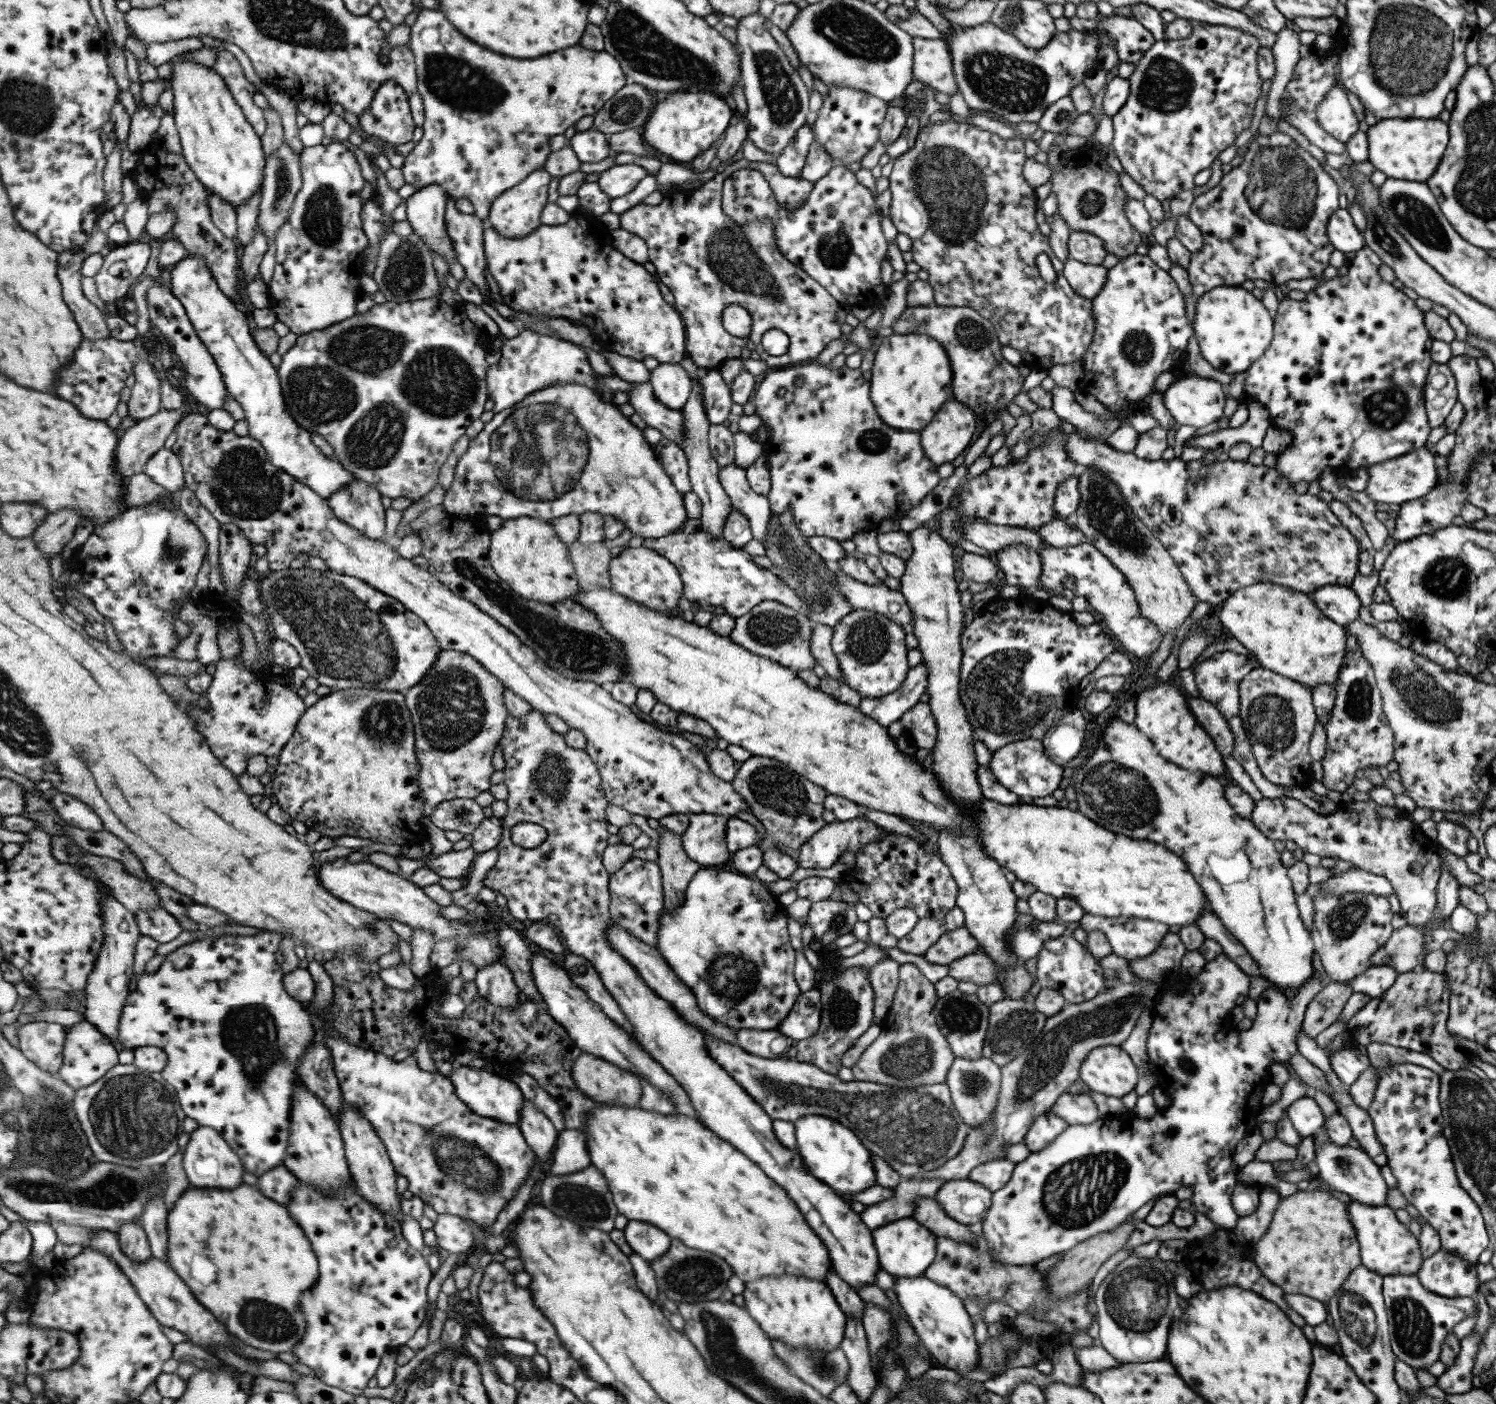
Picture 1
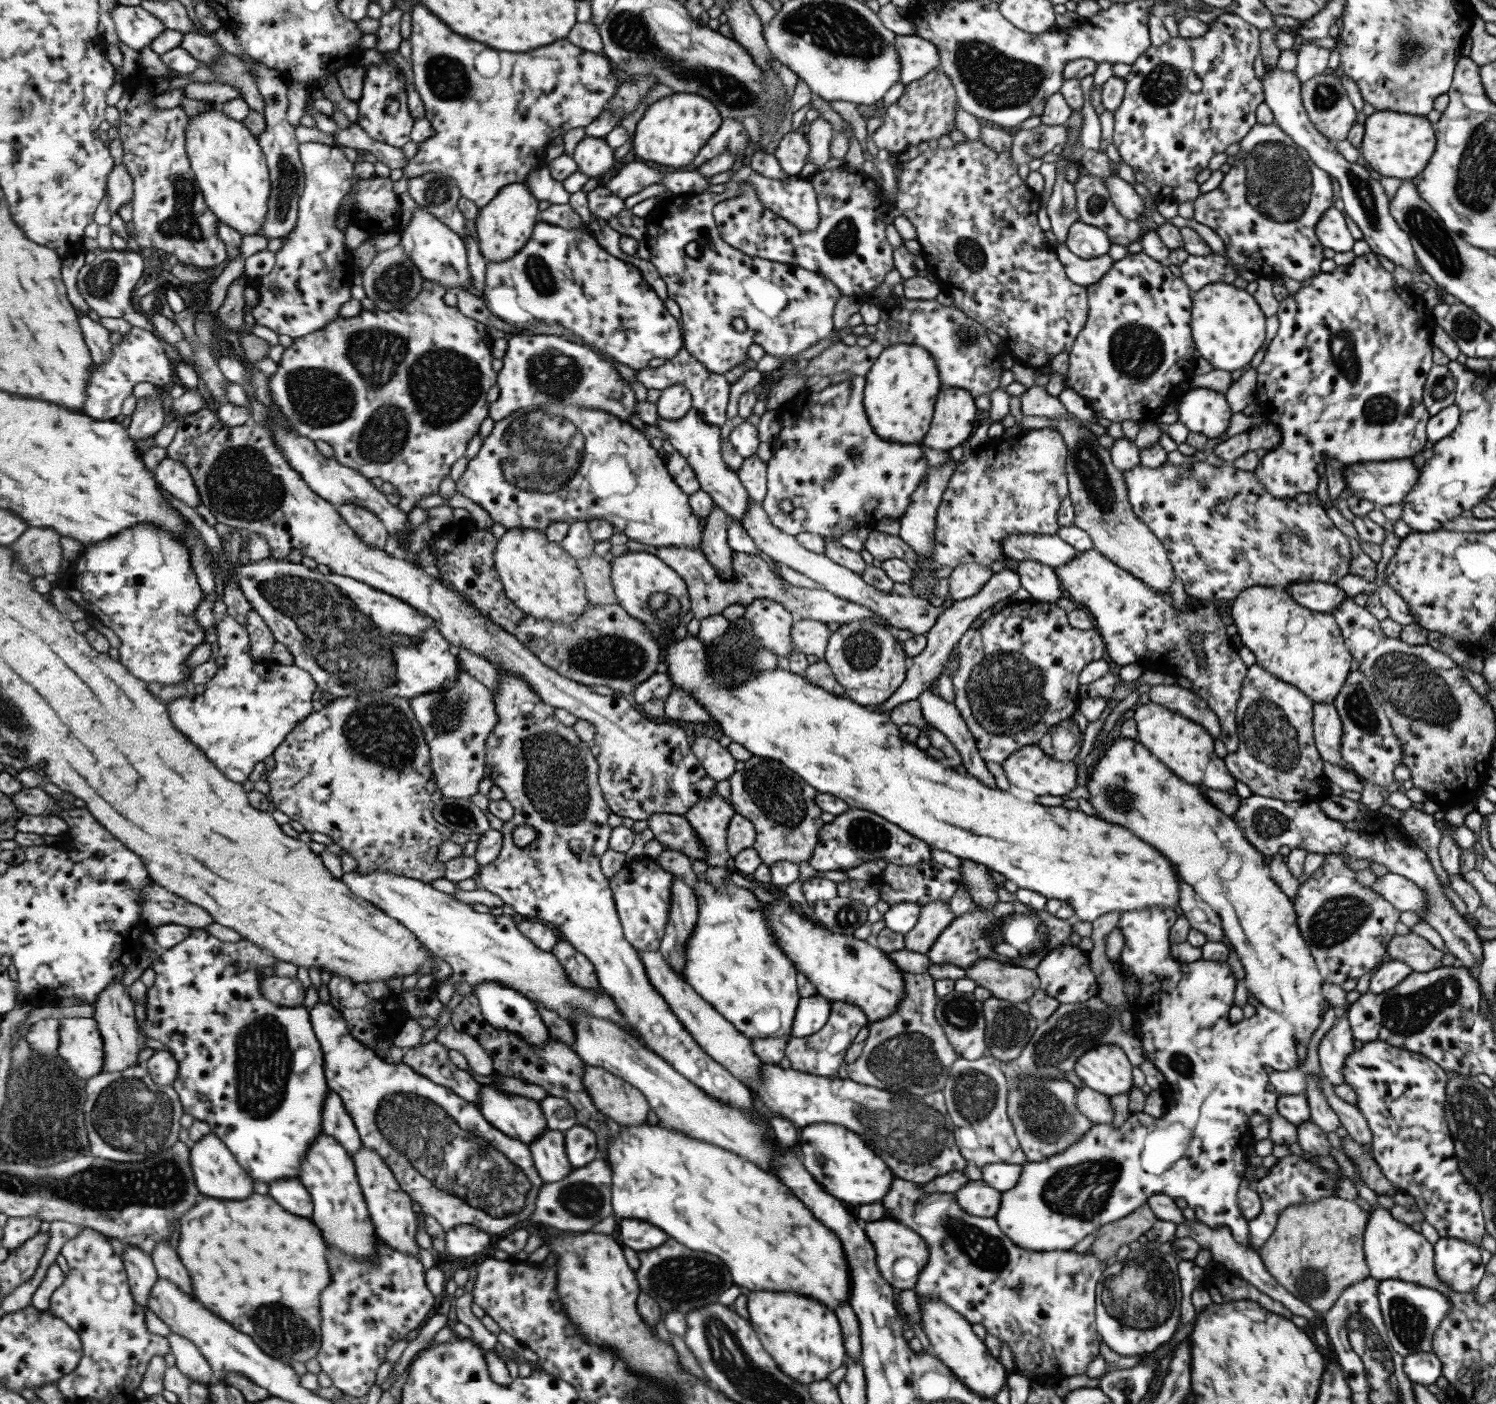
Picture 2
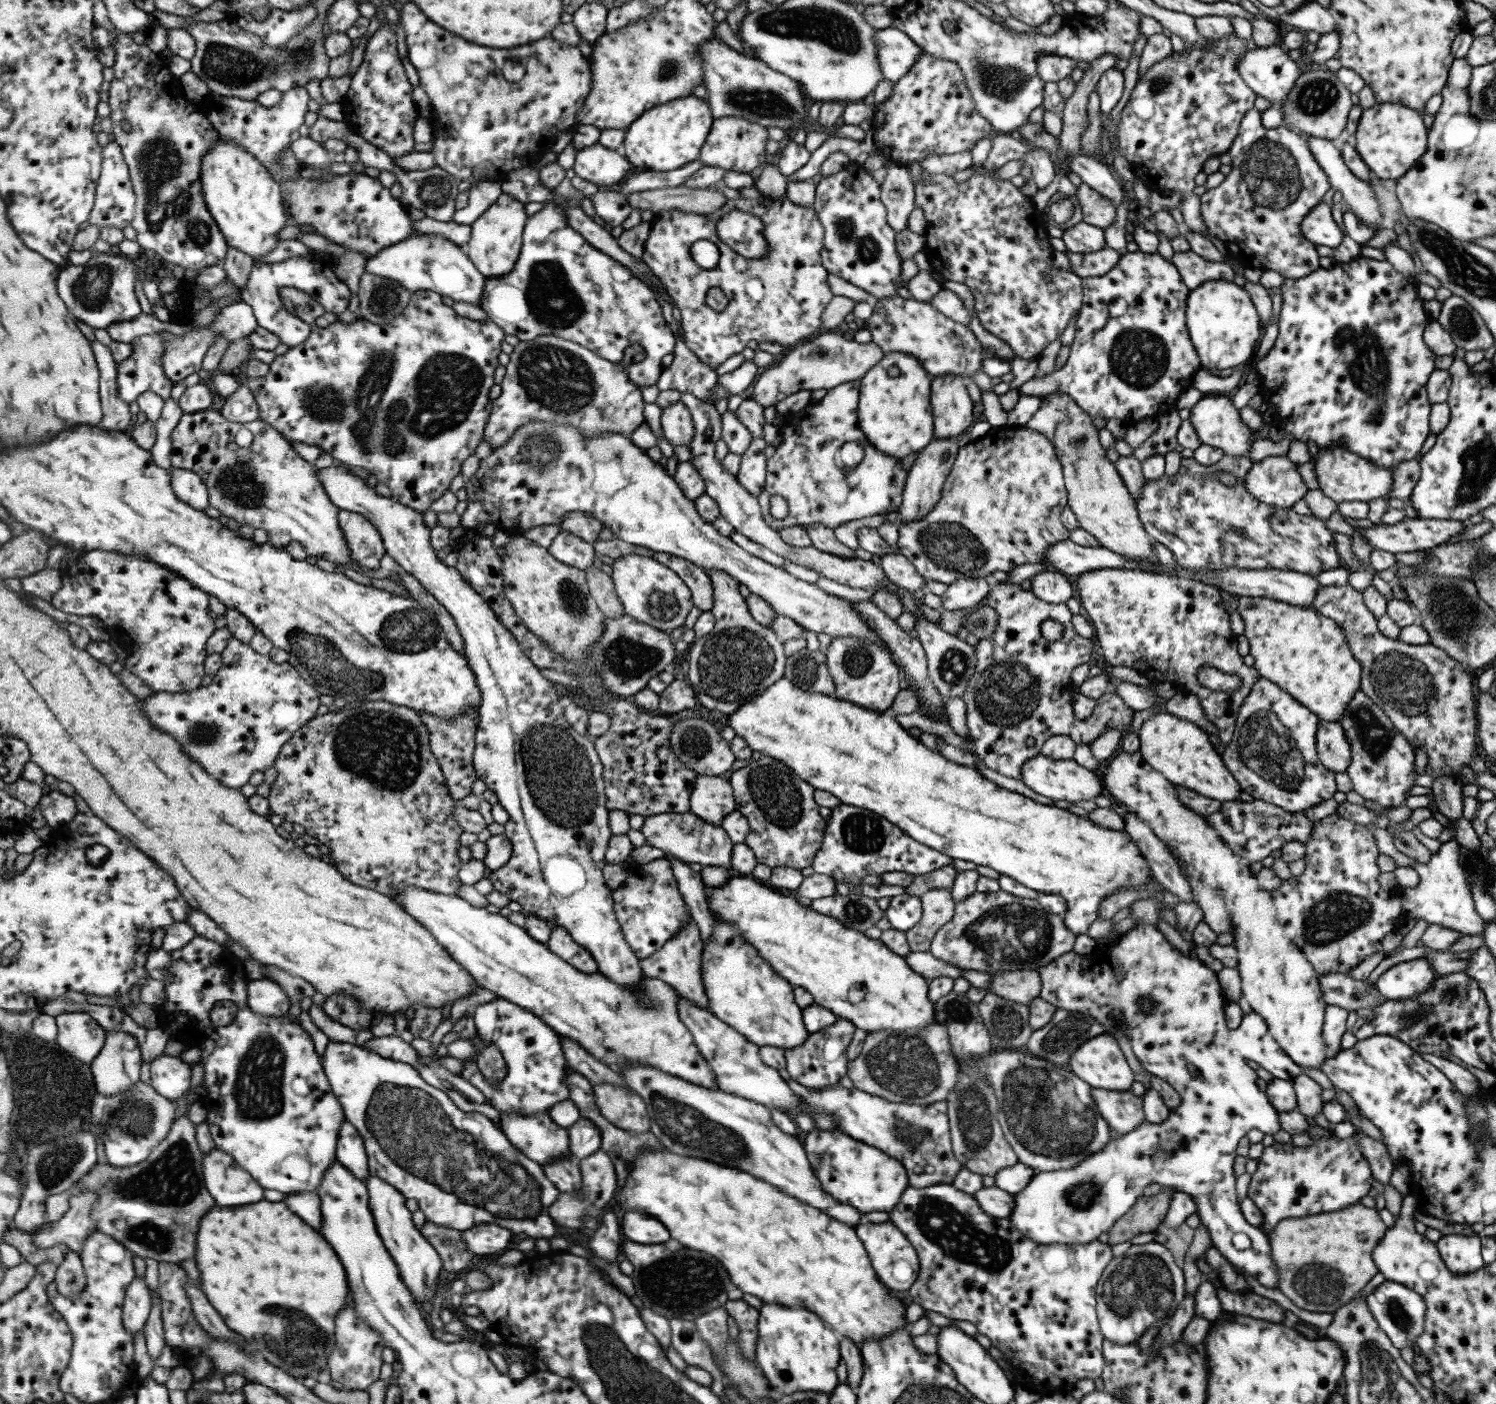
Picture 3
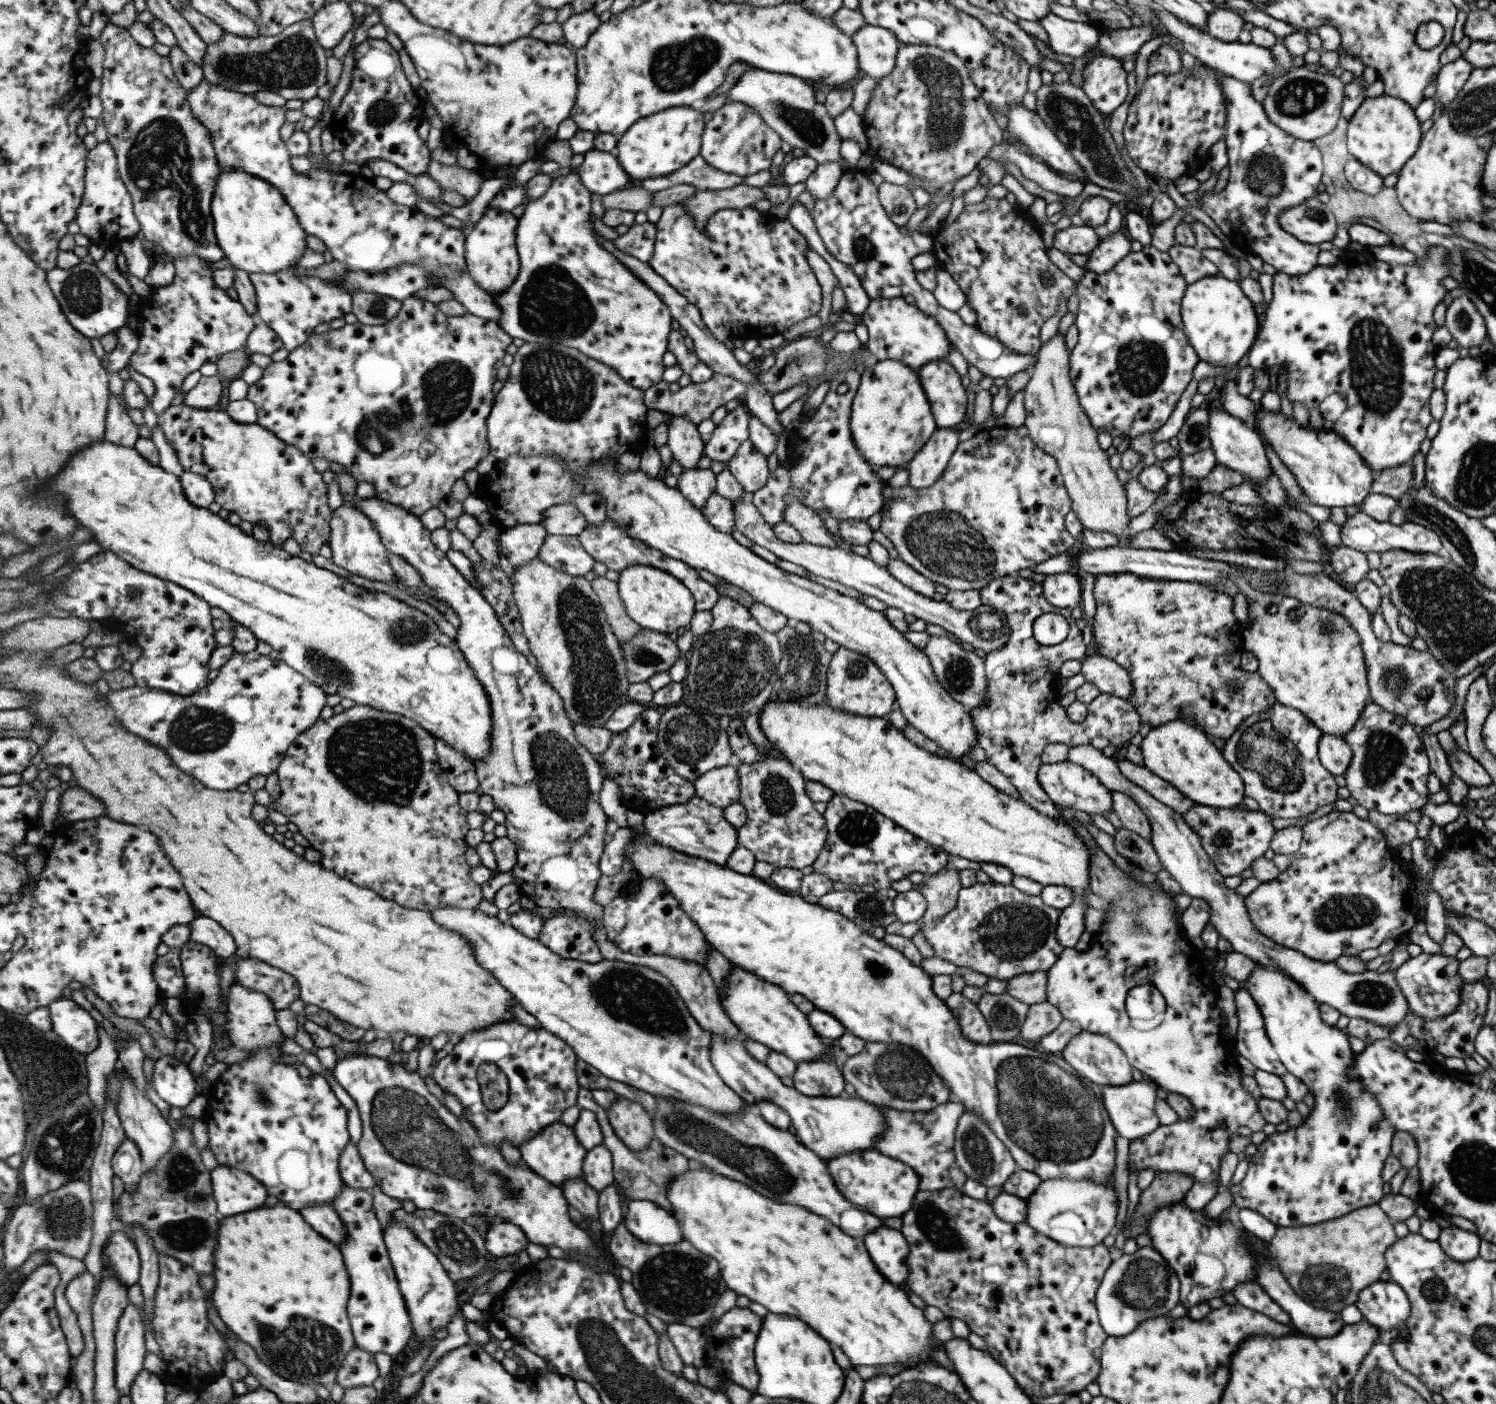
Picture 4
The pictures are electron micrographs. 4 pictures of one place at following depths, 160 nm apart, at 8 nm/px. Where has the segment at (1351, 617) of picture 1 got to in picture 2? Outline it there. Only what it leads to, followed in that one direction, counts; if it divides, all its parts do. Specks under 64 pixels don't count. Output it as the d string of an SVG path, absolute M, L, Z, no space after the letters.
M1289 582L1284 591L1303 608L1322 613L1336 609L1346 594L1334 584L1326 582Z

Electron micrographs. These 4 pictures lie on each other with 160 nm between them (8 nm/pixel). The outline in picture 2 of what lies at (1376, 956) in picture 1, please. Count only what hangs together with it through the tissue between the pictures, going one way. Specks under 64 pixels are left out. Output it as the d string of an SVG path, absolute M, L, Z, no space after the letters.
M1412 932L1405 936L1393 936L1388 942L1385 954L1389 961L1407 964L1411 971L1428 972L1441 967L1442 952L1436 950L1427 940Z

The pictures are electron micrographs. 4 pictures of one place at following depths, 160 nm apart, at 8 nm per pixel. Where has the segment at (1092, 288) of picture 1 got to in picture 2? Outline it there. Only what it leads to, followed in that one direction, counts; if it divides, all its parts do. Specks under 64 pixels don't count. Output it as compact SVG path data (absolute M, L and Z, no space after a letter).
M1055 242L1055 250L1066 277L1084 287L1097 282L1114 261L1109 258L1107 253L1087 260L1079 258L1066 247L1064 242Z

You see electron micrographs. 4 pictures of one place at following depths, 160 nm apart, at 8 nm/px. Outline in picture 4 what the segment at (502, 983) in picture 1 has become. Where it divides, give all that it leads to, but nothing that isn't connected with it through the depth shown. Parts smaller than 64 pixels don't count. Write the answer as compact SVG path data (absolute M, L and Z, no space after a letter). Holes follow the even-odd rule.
M516 1019L503 1020L501 1023L477 1029L461 1038L459 1042L455 1043L454 1049L433 1066L434 1071L431 1076L443 1092L446 1090L461 1101L464 1106L461 1117L467 1118L478 1128L478 1134L484 1144L494 1144L494 1146L501 1146L502 1149L504 1142L510 1140L520 1149L530 1138L534 1138L545 1128L562 1122L563 1113L570 1106L576 1106L579 1087L574 1071L576 1059L573 1049L546 1029L527 1028L519 1024ZM484 1062L499 1066L507 1075L507 1082L510 1082L510 1099L500 1111L489 1110L488 1106L485 1106L484 1095L478 1079L478 1068Z

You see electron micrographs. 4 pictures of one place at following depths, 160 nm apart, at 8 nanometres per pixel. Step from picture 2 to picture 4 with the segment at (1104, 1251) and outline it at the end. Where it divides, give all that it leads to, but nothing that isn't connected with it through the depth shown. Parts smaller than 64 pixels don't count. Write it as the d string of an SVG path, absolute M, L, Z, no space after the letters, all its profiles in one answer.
M1159 1172L1154 1175L1151 1182L1140 1191L1131 1223L1126 1224L1124 1220L1125 1237L1135 1239L1136 1235L1145 1233L1146 1220L1152 1215L1152 1212L1155 1212L1160 1206L1181 1201L1193 1182L1191 1175L1179 1174L1179 1172L1175 1174Z

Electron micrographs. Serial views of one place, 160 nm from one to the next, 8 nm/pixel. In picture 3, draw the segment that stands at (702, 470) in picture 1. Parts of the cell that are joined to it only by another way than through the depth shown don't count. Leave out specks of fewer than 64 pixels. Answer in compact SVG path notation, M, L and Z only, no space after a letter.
M709 568L706 570L712 586L713 606L708 610L715 619L713 628L704 636L691 641L687 660L686 683L693 689L697 702L709 710L719 710L721 714L729 715L742 704L749 702L757 695L763 694L767 686L782 677L785 654L782 641L772 631L762 627L752 619L745 599L737 591L738 582L723 570Z

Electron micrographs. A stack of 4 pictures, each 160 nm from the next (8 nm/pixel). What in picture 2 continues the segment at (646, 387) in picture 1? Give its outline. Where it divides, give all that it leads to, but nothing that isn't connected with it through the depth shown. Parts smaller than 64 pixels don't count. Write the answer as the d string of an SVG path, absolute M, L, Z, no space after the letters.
M691 407L677 421L665 420L661 419L661 416L657 416L655 428L663 433L663 437L668 440L675 452L685 458L687 465L691 467L691 471L697 478L699 489L710 497L712 503L716 504L730 521L736 520L741 523L748 507L748 497L736 472L729 470L721 460L720 444L722 439L719 427L705 422L699 410Z

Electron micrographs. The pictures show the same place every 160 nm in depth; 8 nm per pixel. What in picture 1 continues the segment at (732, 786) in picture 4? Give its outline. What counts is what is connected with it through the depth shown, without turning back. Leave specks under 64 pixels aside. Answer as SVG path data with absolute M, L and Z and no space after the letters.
M705 813L687 814L688 825L680 836L685 854L698 865L718 867L729 858L725 827L727 817Z

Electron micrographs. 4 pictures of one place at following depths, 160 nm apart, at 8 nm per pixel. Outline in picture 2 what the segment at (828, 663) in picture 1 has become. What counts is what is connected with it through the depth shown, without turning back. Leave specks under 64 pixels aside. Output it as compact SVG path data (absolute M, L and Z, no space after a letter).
M796 618L790 628L790 641L793 647L804 655L814 654L822 660L830 634L826 624L822 622Z

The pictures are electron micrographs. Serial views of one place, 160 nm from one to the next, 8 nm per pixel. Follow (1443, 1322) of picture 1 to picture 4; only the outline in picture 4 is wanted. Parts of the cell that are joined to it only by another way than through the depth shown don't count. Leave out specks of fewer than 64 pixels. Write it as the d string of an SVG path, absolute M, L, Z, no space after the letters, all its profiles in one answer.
M1391 1280L1375 1281L1361 1289L1354 1304L1363 1320L1375 1325L1380 1334L1396 1325L1404 1327L1410 1313L1405 1291Z

